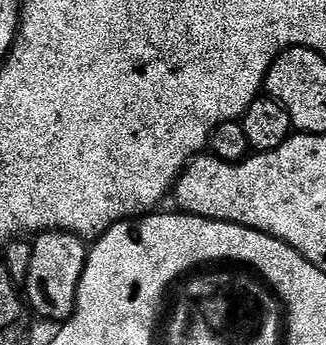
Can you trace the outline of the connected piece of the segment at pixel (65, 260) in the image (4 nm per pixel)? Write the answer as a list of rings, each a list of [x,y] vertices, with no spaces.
[[[44,232],[34,237],[33,262],[25,281],[25,300],[36,317],[65,322],[75,313],[75,299],[87,265],[88,251],[88,245],[71,232]]]

